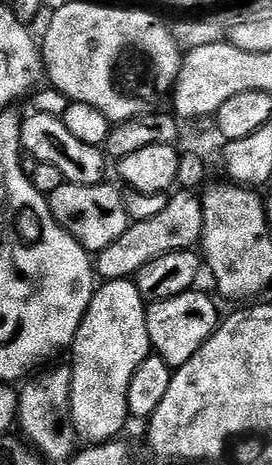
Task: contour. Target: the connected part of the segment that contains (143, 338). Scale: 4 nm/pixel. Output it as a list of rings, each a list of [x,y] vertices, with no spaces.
[[[133,279],[105,281],[95,291],[92,302],[80,322],[80,330],[74,335],[70,409],[77,435],[91,445],[104,444],[119,437],[122,427],[125,426],[126,420],[128,421],[128,386],[132,382],[132,374],[136,374],[136,370],[152,352],[146,325],[147,307],[147,301],[143,300]]]

